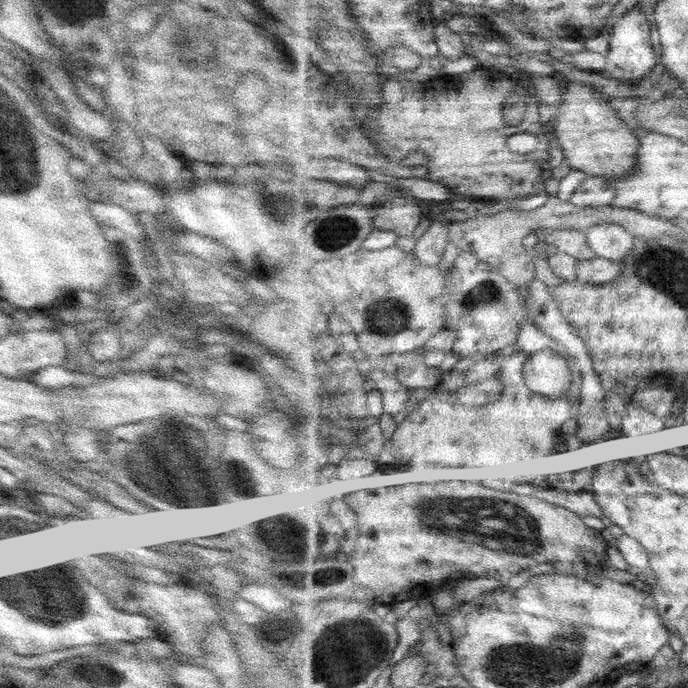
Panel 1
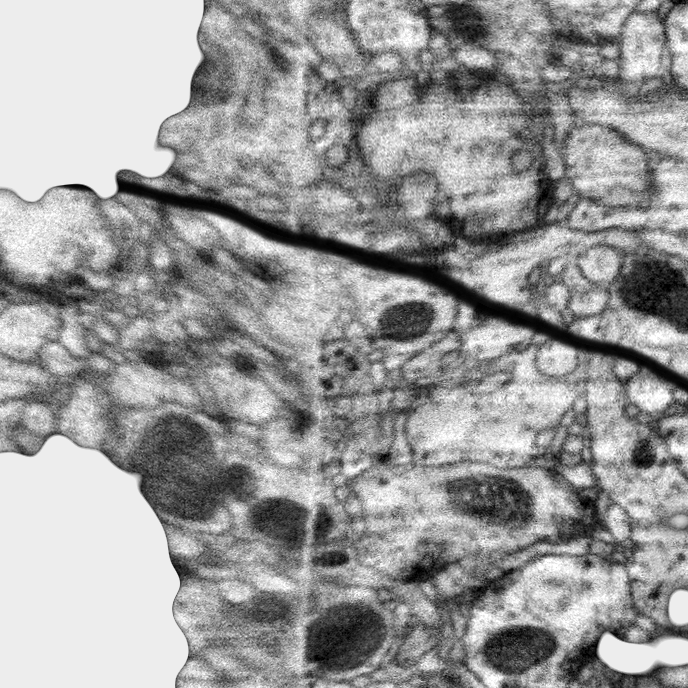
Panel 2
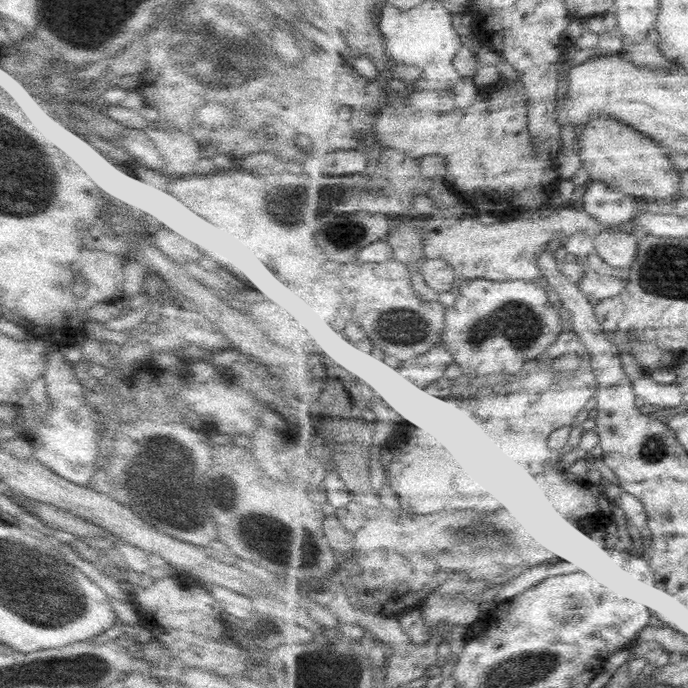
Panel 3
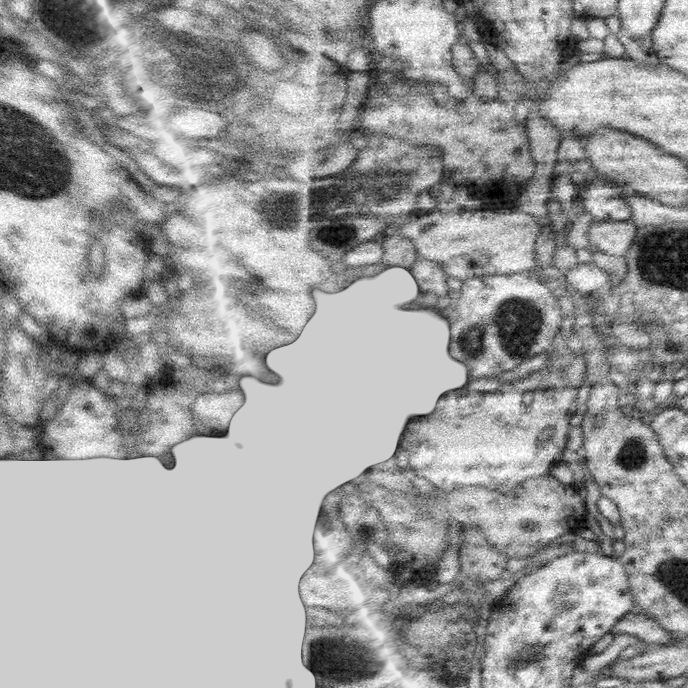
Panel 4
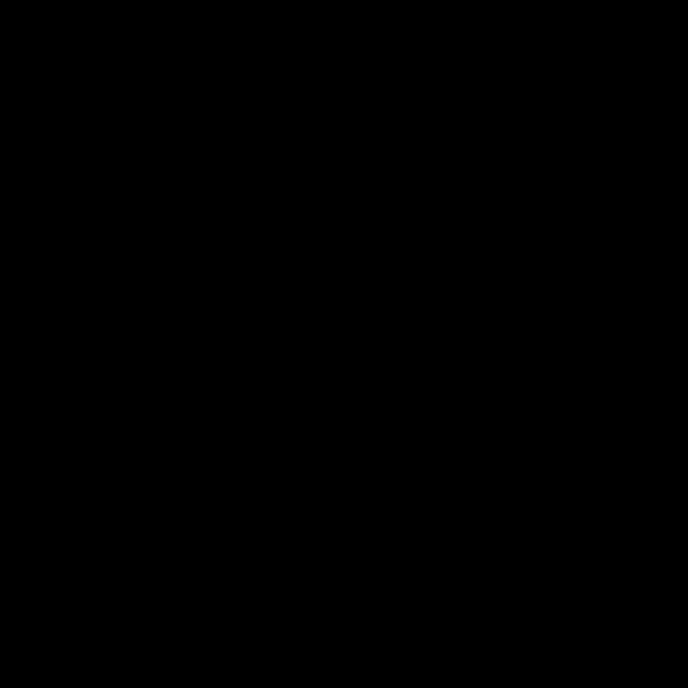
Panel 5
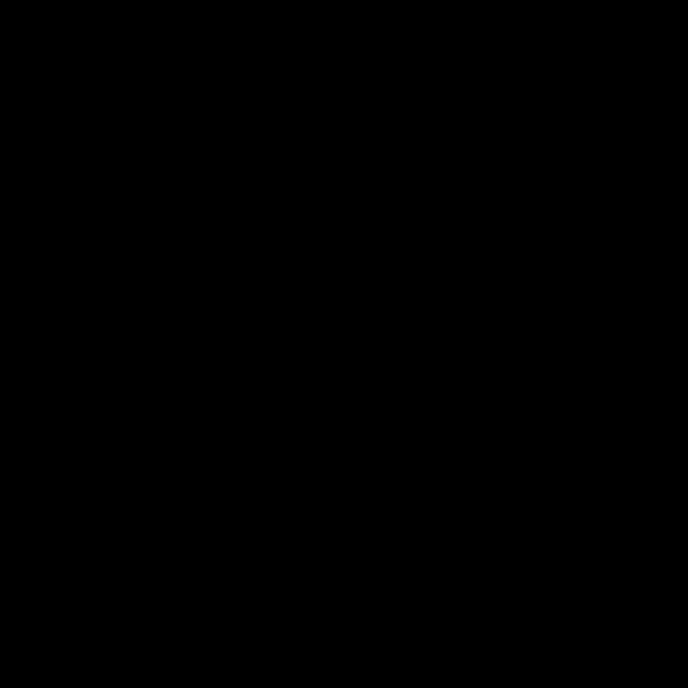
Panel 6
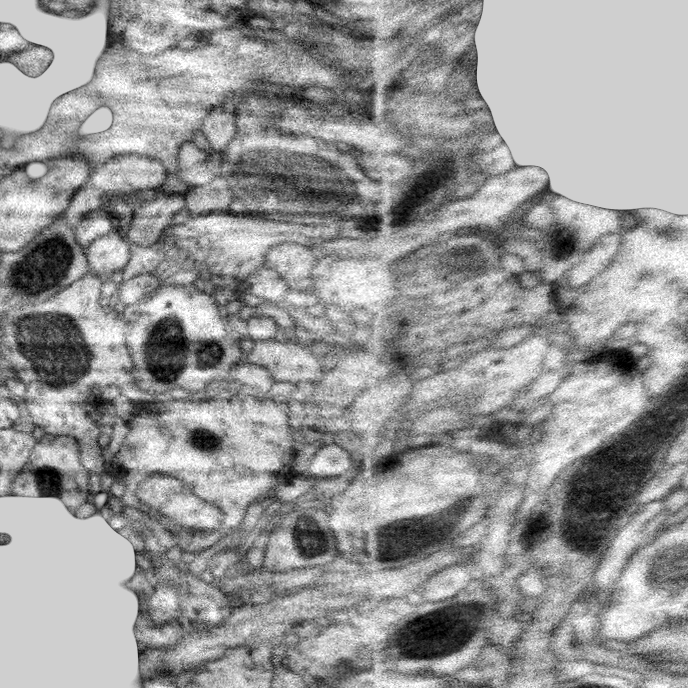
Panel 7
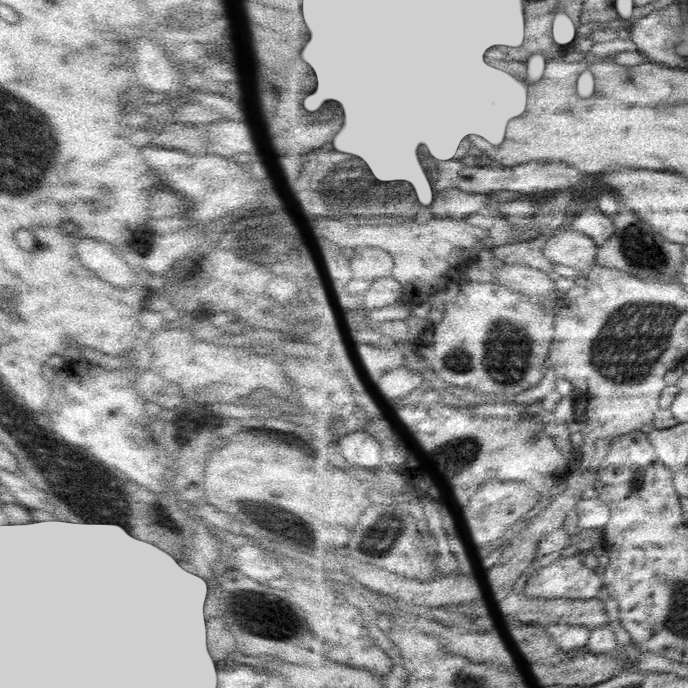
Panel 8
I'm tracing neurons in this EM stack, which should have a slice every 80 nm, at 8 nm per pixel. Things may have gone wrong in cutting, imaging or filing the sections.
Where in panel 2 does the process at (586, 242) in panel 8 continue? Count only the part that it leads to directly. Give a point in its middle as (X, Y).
(605, 266)

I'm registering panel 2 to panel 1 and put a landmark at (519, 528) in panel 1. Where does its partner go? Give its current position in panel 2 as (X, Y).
(517, 504)

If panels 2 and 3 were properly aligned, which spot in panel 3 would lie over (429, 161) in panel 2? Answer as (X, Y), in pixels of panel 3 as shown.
(445, 149)

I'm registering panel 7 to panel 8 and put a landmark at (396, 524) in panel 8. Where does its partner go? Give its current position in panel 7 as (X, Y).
(294, 524)

